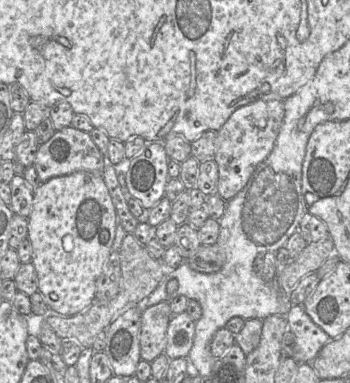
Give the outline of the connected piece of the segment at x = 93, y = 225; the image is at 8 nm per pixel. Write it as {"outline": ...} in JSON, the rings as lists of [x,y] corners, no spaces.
{"outline":[[[79,171],[51,178],[34,191],[32,210],[28,216],[28,239],[31,263],[38,277],[40,292],[50,313],[73,316],[88,308],[96,299],[97,281],[112,252],[118,217],[102,172]]]}

